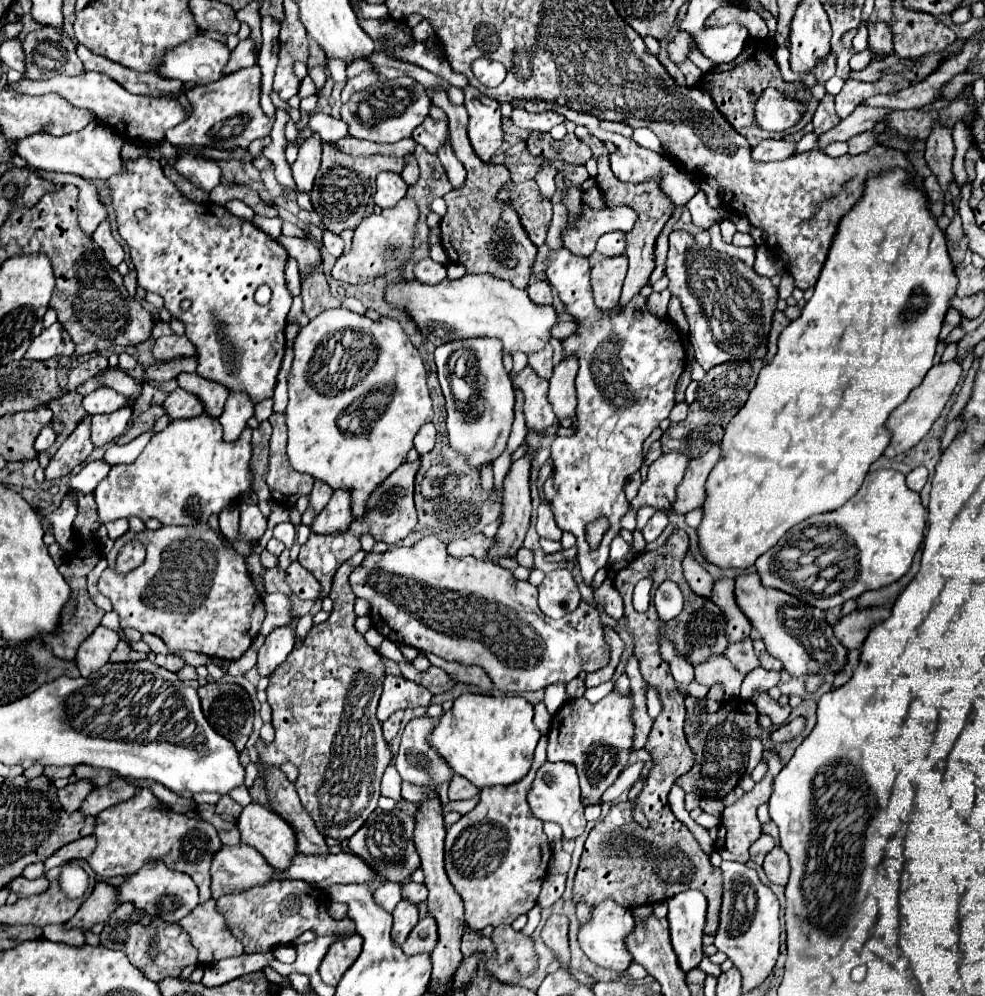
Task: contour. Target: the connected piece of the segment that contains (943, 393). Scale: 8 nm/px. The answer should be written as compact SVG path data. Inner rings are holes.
M956 359L938 363L926 373L920 387L908 395L908 401L904 401L904 405L900 405L900 409L896 409L896 413L892 413L892 417L888 417L888 427L892 429L892 441L890 441L888 449L884 451L886 457L894 457L894 455L900 455L900 453L912 449L930 431L930 427L934 425L934 421L940 417L942 409L946 407L948 397L956 389L960 375L962 375L962 365Z

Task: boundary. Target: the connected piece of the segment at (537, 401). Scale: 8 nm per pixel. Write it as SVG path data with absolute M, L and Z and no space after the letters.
M528 365L524 367L514 383L524 391L526 403L524 403L524 415L528 429L540 429L546 431L556 423L556 415L552 411L552 405L548 401L548 381L542 379L534 369Z

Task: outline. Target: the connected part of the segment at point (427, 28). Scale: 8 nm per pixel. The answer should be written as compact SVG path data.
M422 19L422 21L412 29L412 33L414 33L414 39L416 39L416 41L424 41L424 39L428 39L428 37L434 37L434 29L432 29L432 23L430 23L428 19Z

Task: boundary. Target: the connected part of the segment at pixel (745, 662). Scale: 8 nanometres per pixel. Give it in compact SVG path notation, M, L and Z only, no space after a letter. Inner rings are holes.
M750 637L744 641L738 641L738 643L730 643L726 649L726 657L730 659L730 663L736 669L740 669L738 673L742 673L742 675L746 675L748 671L752 671L758 665Z

